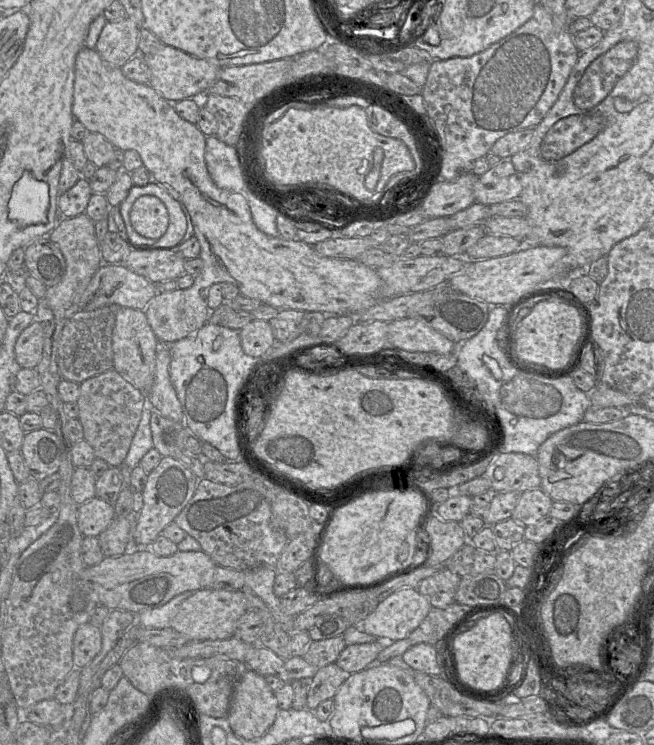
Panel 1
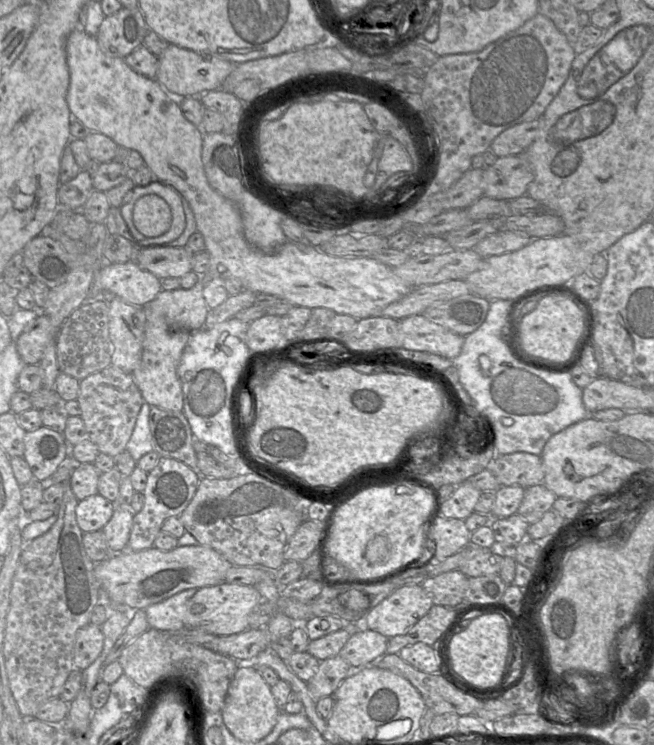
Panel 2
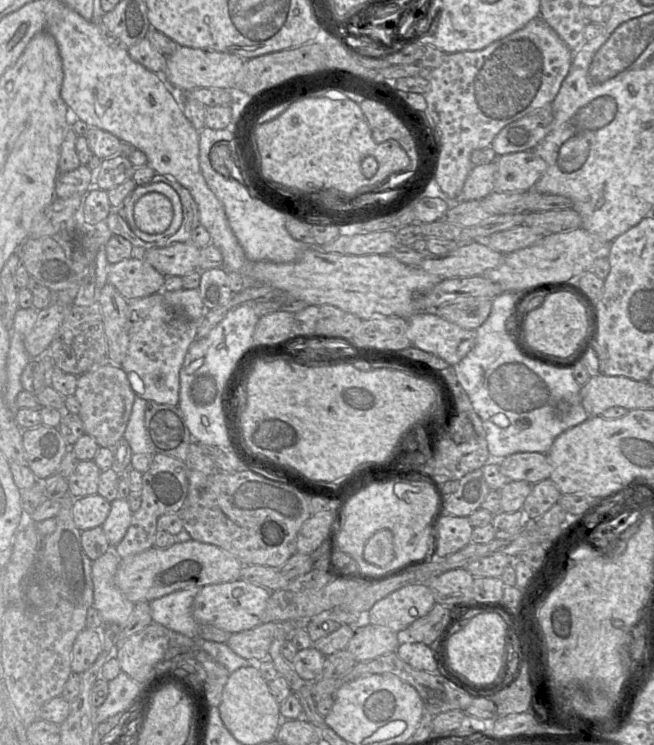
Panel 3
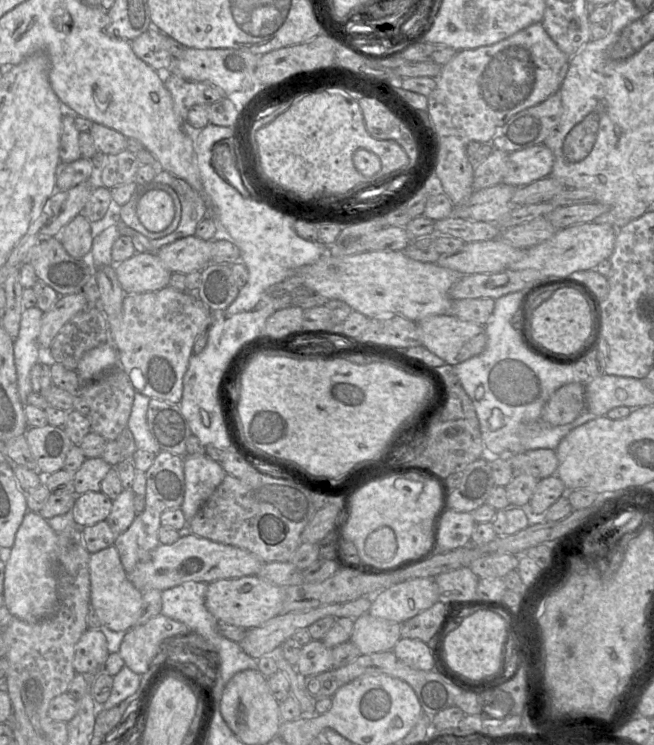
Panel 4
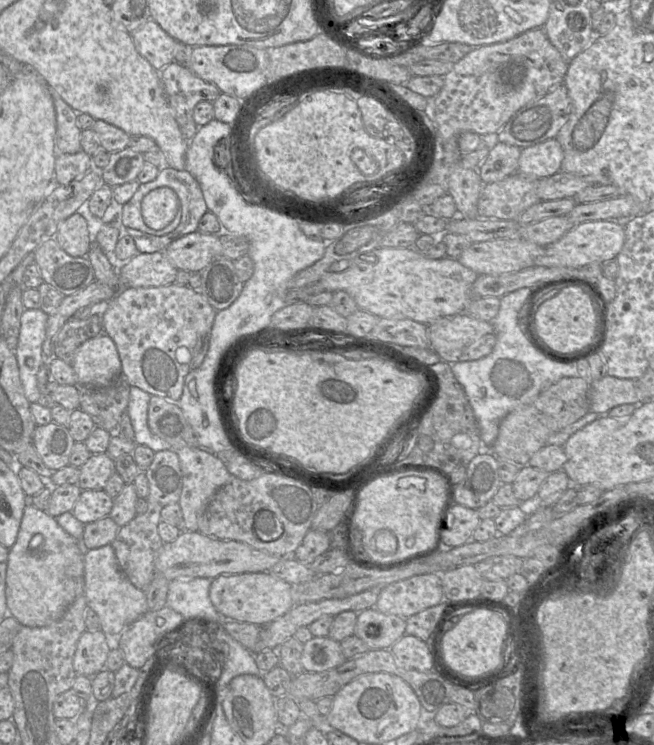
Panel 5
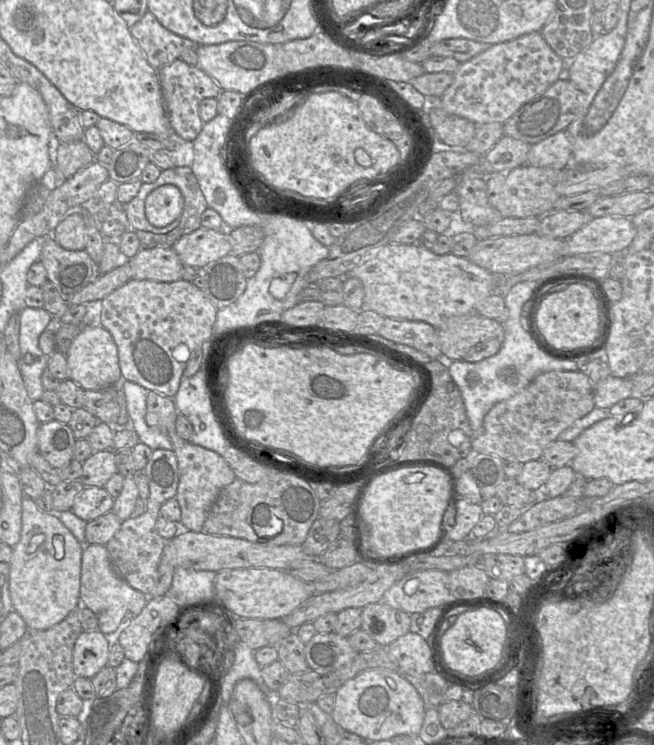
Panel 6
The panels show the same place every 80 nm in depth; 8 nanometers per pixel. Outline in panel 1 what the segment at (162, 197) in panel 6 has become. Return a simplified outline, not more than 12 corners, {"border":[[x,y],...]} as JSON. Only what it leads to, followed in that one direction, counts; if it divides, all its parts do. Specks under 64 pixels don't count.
{"border":[[153,195],[131,208],[132,227],[144,238],[168,230],[166,205]]}

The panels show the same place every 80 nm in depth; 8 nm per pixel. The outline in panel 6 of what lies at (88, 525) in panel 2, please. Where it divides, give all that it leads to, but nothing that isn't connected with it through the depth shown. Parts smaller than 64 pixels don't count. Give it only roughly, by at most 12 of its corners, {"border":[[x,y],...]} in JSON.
{"border":[[86,486],[71,510],[88,522],[112,511],[104,487]]}

